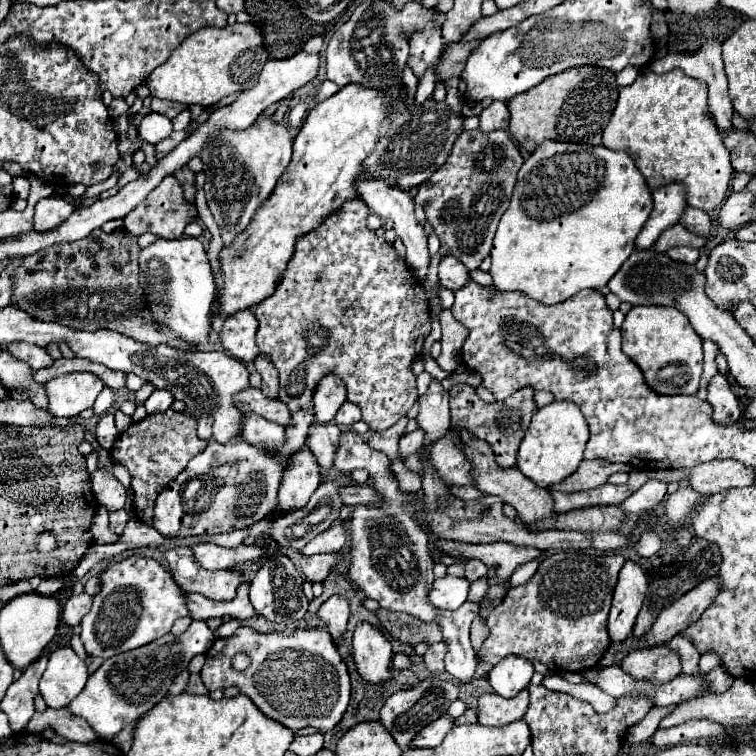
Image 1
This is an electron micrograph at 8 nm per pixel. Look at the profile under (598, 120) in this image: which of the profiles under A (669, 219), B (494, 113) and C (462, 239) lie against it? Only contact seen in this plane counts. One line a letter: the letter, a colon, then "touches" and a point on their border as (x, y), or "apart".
A: apart
B: touches (509, 114)
C: touches (515, 141)

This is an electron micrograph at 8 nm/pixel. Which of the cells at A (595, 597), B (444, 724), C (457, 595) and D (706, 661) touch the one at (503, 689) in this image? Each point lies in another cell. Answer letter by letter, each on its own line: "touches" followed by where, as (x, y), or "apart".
A: touches (515, 655)
B: apart
C: apart
D: apart

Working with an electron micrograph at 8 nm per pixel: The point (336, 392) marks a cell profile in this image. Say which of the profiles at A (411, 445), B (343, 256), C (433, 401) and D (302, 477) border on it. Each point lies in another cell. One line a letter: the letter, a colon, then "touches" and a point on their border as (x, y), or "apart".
A: apart
B: touches (318, 383)
C: apart
D: apart

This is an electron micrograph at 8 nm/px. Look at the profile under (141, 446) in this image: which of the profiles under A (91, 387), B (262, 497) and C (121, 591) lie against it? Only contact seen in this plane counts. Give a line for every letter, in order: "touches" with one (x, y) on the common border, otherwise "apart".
A: apart
B: touches (172, 479)
C: apart

